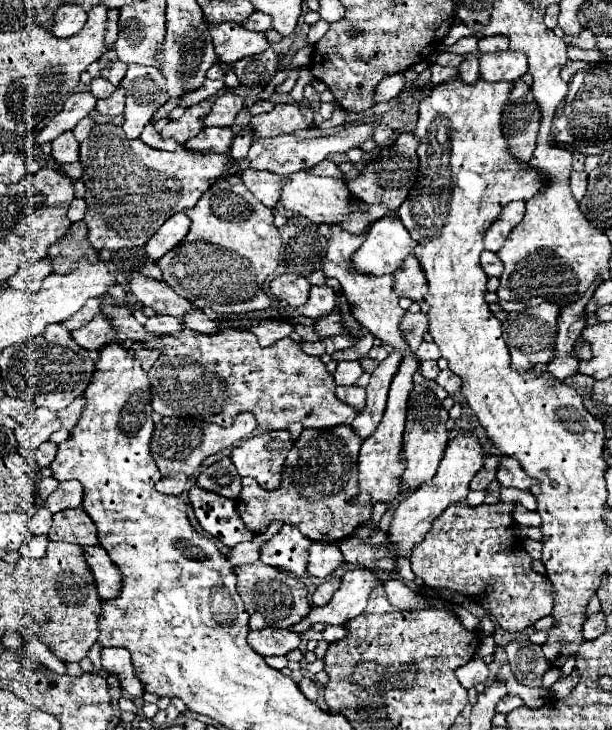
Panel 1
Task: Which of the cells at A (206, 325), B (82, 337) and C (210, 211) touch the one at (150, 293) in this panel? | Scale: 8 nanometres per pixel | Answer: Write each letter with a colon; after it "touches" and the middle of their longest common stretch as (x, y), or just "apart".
A: touches (190, 312)
B: apart
C: touches (179, 294)

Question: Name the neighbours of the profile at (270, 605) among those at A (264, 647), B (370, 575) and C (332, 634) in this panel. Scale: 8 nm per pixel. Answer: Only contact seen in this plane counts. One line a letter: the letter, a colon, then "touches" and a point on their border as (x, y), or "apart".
A: touches (271, 626)
B: touches (304, 617)
C: apart

